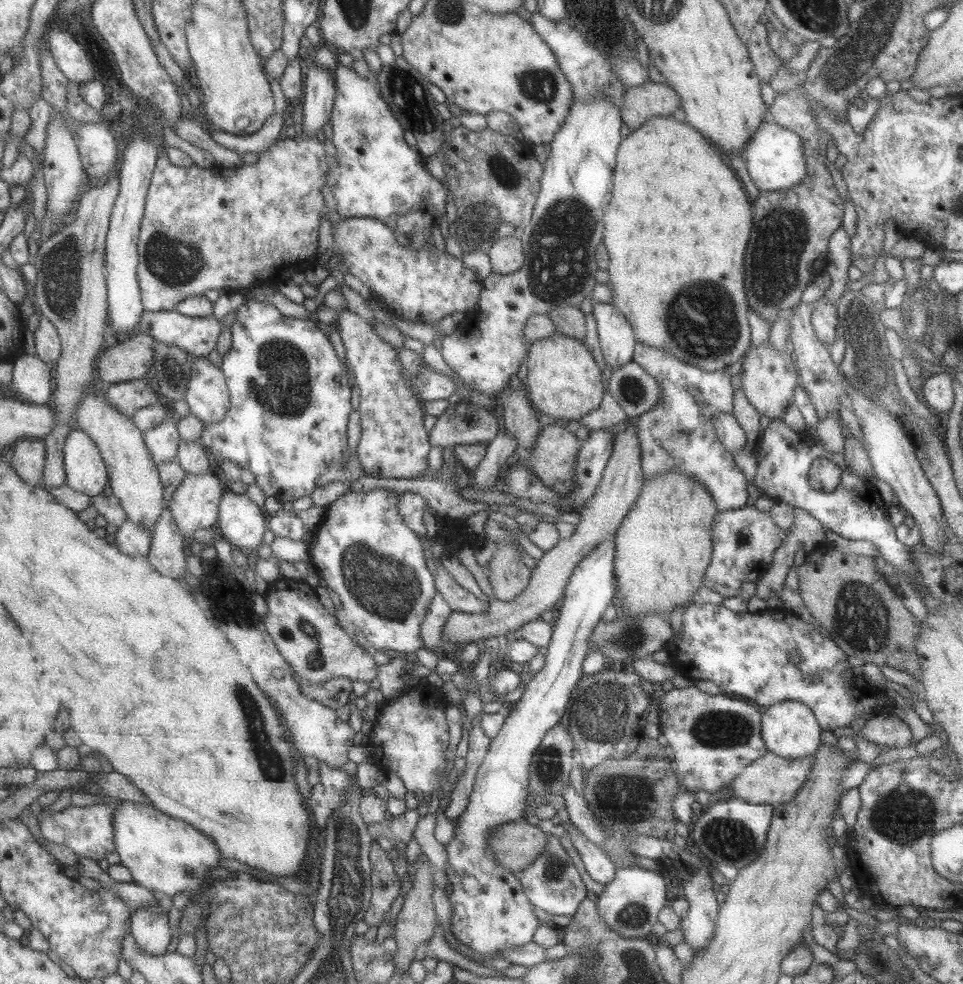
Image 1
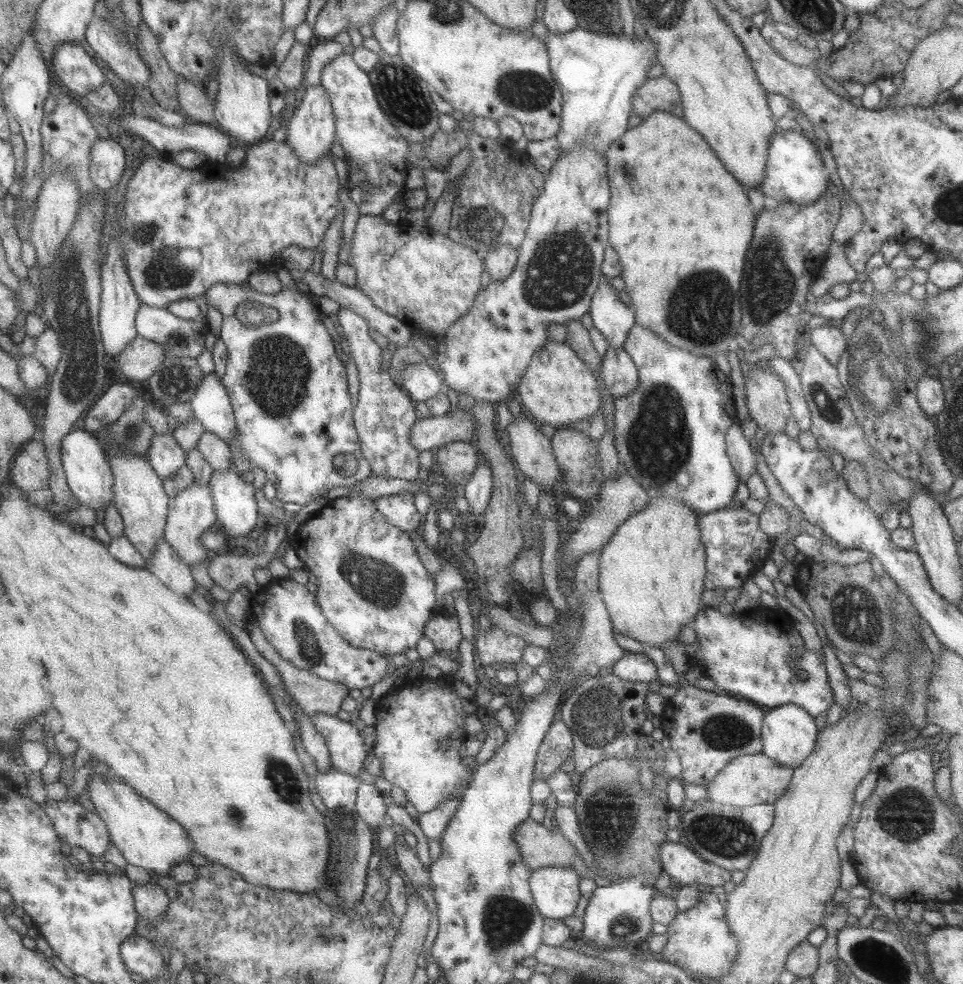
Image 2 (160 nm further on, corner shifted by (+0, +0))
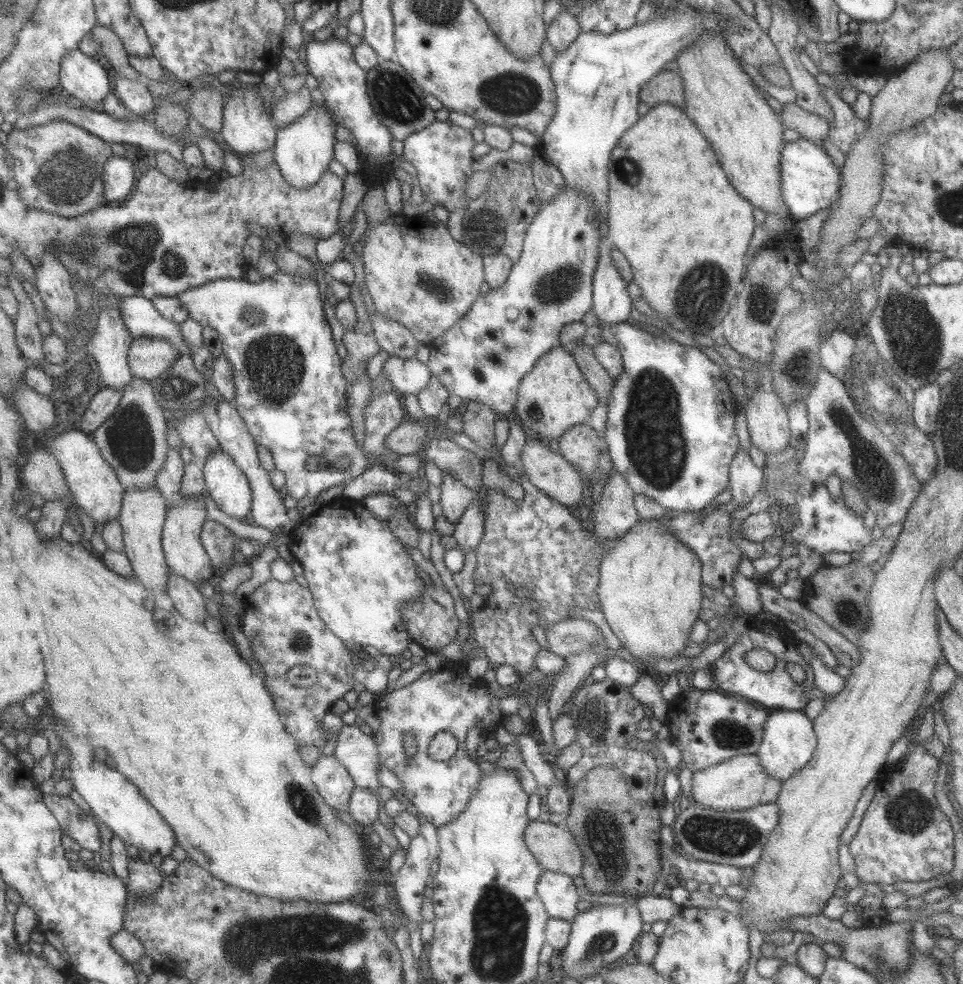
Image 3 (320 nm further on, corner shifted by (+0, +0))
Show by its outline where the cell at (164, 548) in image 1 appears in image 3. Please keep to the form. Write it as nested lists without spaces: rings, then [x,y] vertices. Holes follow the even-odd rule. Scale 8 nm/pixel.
[[[170,572],[165,592],[173,600],[179,615],[189,622],[203,623],[206,616],[204,598],[195,584]]]

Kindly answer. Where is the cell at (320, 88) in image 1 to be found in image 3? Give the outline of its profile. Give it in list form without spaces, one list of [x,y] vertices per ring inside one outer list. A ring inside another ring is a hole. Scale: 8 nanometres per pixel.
[[[312,102],[312,106],[303,116],[276,130],[276,139],[272,148],[273,161],[284,181],[295,190],[311,188],[328,169],[327,164],[334,158],[336,125],[326,112],[320,105]]]

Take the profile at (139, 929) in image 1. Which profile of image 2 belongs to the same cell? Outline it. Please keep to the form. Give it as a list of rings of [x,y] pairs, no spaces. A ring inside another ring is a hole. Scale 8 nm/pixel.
[[[151,880],[145,884],[133,883],[132,893],[138,918],[154,925],[161,918],[170,901],[163,888]]]

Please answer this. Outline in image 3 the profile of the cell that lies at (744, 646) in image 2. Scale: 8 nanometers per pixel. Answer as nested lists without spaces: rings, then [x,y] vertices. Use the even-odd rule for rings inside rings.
[[[747,630],[747,632],[741,634],[741,637],[738,636],[736,641],[713,662],[712,673],[714,674],[715,684],[722,692],[748,700],[768,711],[778,709],[802,711],[805,704],[809,701],[805,697],[804,692],[814,687],[814,684],[812,684],[811,667],[801,659],[796,651],[795,644],[787,644],[779,636],[775,636],[775,638],[773,636],[765,636],[763,632],[757,632],[757,630]],[[755,648],[764,648],[775,655],[775,666],[773,669],[767,672],[758,671],[751,668],[743,660],[743,654]],[[787,662],[798,664],[804,670],[805,679],[801,680],[801,682],[793,680],[785,669]]]

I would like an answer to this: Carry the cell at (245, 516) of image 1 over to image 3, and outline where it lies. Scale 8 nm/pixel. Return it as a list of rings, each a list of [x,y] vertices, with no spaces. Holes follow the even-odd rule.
[[[220,449],[200,462],[201,473],[205,485],[205,493],[211,496],[216,506],[229,516],[234,516],[241,521],[248,520],[250,514],[251,489],[248,480],[241,470],[231,462],[231,458]]]

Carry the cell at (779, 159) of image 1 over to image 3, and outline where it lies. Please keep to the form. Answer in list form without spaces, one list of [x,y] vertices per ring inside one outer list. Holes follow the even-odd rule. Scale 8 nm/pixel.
[[[801,137],[795,141],[784,142],[780,158],[780,195],[793,221],[806,219],[811,214],[815,215],[815,212],[833,205],[835,200],[838,200],[840,183],[840,172],[828,158],[821,144]]]

